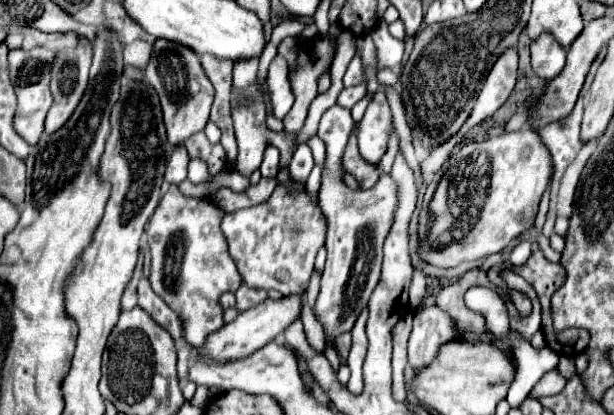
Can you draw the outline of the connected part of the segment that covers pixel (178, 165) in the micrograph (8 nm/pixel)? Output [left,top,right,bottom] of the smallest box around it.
[164,146,190,184]

